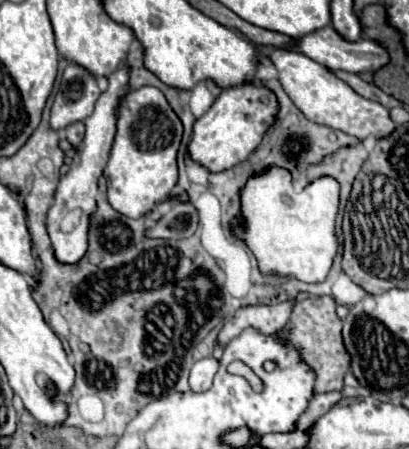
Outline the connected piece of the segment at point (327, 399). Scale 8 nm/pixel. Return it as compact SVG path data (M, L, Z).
M327 392L327 394L313 394L313 398L309 400L307 410L303 412L303 416L297 420L297 428L299 430L307 430L307 426L311 426L311 422L315 422L315 418L323 416L329 408L333 408L339 400L343 400L341 392Z

